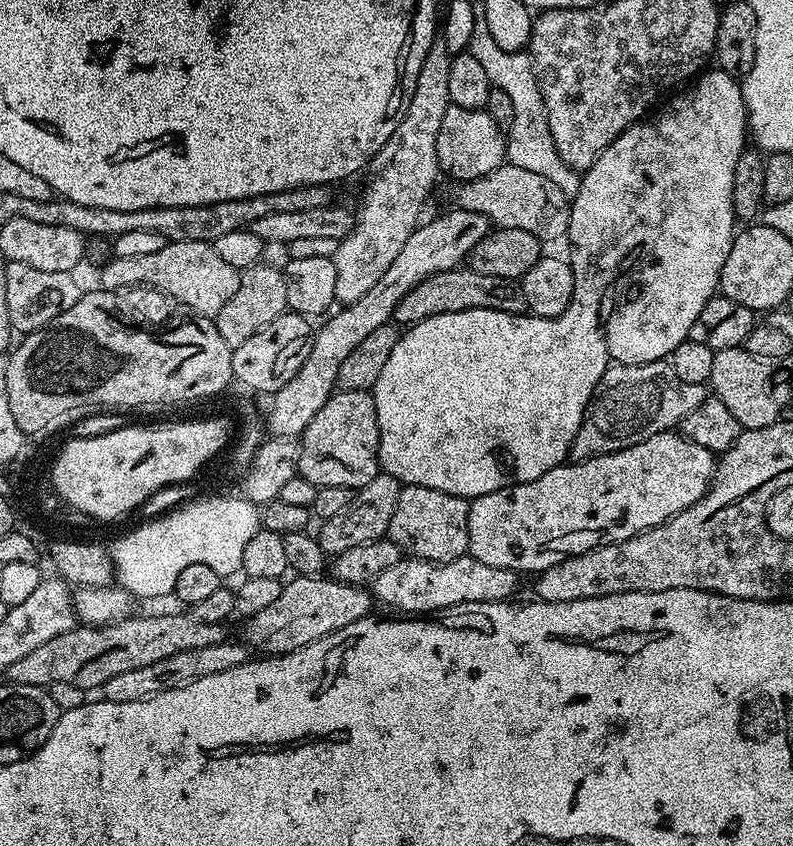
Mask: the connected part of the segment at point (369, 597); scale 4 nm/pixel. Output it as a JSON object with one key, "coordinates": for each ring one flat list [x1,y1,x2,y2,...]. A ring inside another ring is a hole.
{"coordinates":[[293,575,291,579,289,584,281,587,276,601,266,606,266,610,258,610,258,614,245,623,248,625,244,628,242,640,249,649,256,651,257,648,260,651,257,653,281,656,310,646,310,642,342,630,342,626,350,626,350,622,358,622,373,611,374,597,367,587,344,584,323,575]]}

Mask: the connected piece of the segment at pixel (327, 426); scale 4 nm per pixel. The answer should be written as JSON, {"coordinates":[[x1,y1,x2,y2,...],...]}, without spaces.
{"coordinates":[[337,390,314,414,310,426,299,436,300,453,296,471,306,482,318,488,342,486,358,489,366,486,382,470,378,458,380,431,371,391]]}

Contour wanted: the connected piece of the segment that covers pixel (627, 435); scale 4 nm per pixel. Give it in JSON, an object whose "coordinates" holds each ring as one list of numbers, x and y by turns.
{"coordinates":[[664,360,649,364,614,364,602,374,586,406,580,429,568,451,568,460,589,460,591,456,638,446,638,442,646,442,646,438,654,438,654,434,675,429,705,398,705,385,687,385,680,381,671,363]]}

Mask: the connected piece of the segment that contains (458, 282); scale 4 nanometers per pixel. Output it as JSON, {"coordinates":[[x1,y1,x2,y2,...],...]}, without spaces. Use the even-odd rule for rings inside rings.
{"coordinates":[[461,266,427,276,396,307,395,323,411,326,428,316,454,314,462,310,502,310,506,314,528,312,526,294,519,282,510,278,494,278,494,274,478,274,473,268]]}

